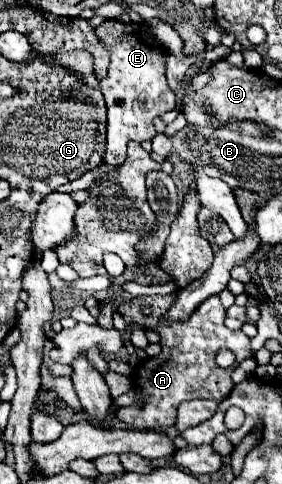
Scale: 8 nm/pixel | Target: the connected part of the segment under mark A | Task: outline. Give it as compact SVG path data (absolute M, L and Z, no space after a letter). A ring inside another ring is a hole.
M176 294L168 296L138 296L132 298L124 304L118 306L118 314L128 322L128 324L138 324L146 326L160 336L160 346L162 352L154 358L146 358L134 368L134 386L138 392L138 398L146 404L142 408L138 406L124 406L116 410L116 418L132 428L138 430L158 430L158 428L170 428L176 422L176 412L178 406L184 400L194 400L194 398L210 398L222 402L234 388L230 374L238 368L238 364L246 358L252 358L250 352L250 338L242 334L242 330L230 330L224 326L224 316L226 310L220 304L218 296L210 296L186 322L166 322L166 310L174 304ZM142 304L152 306L150 316L142 316L140 308ZM220 348L228 348L236 354L236 362L230 368L220 368L214 358Z

